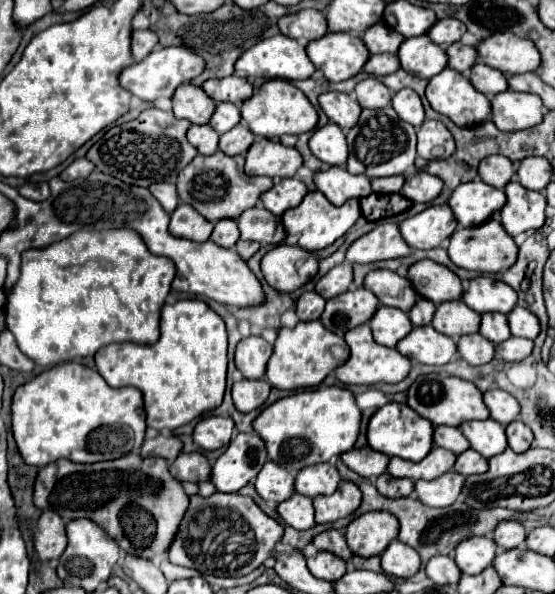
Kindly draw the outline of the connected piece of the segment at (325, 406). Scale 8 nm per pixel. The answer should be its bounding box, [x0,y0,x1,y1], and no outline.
[253,386,361,476]

